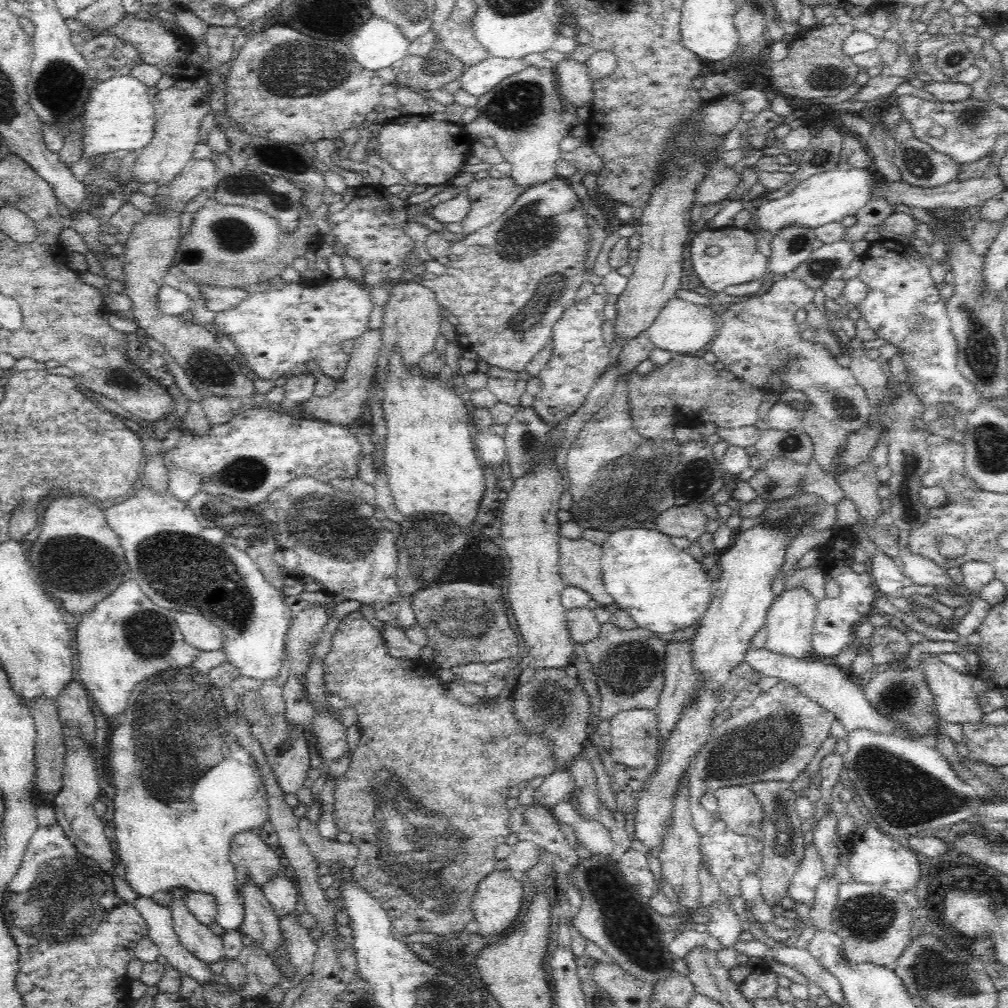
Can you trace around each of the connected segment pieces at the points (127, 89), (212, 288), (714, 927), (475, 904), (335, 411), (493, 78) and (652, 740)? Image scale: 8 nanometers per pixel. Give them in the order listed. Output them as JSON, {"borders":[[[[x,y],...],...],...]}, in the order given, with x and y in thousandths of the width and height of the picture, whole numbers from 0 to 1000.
{"borders":[[[[113,75],[107,79],[97,80],[93,88],[89,91],[87,104],[84,106],[82,116],[83,135],[82,135],[82,154],[71,167],[68,167],[73,176],[87,177],[87,171],[92,166],[93,155],[120,153],[128,151],[138,151],[149,143],[154,129],[154,105],[149,101],[147,87],[133,75]]],[[[198,281],[196,283],[199,302],[215,312],[234,304],[246,292],[246,290],[232,283],[210,281]]],[[[715,887],[714,895],[702,901],[705,905],[705,914],[701,923],[712,933],[718,942],[728,942],[734,933],[735,913],[722,899],[722,892],[721,889]]],[[[490,862],[475,875],[467,900],[478,929],[510,919],[518,901],[518,881],[517,870],[506,862]]],[[[379,324],[367,326],[361,333],[353,335],[343,369],[334,379],[332,387],[326,393],[312,392],[312,395],[300,403],[307,415],[314,416],[315,419],[336,421],[341,425],[358,420],[358,416],[364,417],[359,403],[364,401],[365,387],[370,383],[377,347],[379,347]]],[[[486,54],[480,63],[456,75],[457,90],[464,91],[470,97],[476,98],[498,81],[521,71],[522,67],[530,66],[534,67],[534,70],[548,70],[551,65],[536,54],[520,56],[517,60],[501,60]]],[[[650,704],[615,706],[606,715],[605,748],[625,762],[644,760],[651,752],[654,738]]]]}

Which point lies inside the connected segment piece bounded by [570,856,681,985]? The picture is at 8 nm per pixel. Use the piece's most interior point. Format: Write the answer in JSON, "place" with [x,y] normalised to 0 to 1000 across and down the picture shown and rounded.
{"place":[608,909]}

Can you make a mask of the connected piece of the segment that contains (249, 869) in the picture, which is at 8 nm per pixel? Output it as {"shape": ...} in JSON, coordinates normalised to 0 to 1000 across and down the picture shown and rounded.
{"shape":[[[240,824],[233,827],[230,831],[230,839],[227,843],[227,852],[230,854],[230,857],[232,857],[232,860],[234,860],[234,874],[236,874],[238,887],[239,879],[243,878],[248,870],[260,879],[276,865],[277,850],[271,846],[268,840],[262,837],[256,824]]]}

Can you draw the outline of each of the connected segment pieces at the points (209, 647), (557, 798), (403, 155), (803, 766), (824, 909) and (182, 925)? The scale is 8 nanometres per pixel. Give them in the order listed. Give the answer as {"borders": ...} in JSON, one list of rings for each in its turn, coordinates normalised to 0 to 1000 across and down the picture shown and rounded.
{"borders":[[[[176,607],[174,615],[188,640],[201,647],[221,645],[219,624],[200,609]]],[[[548,766],[530,784],[528,794],[532,800],[547,803],[553,796],[563,795],[570,787],[571,777],[565,766]]],[[[405,113],[399,119],[399,123],[382,122],[378,132],[369,138],[365,153],[369,149],[376,149],[389,166],[399,171],[403,181],[416,184],[445,183],[461,166],[469,165],[465,156],[469,145],[468,136],[457,123],[433,120],[425,113]]],[[[774,676],[763,687],[756,687],[747,700],[735,709],[708,719],[701,735],[693,740],[687,762],[683,764],[685,803],[690,824],[696,829],[708,816],[706,808],[694,797],[698,788],[756,775],[787,777],[794,768],[798,768],[810,746],[823,730],[823,718],[827,712],[825,707],[795,687],[791,680]]],[[[828,871],[813,873],[805,895],[803,913],[809,925],[824,923],[824,907],[830,892],[830,881],[834,876]]],[[[171,881],[170,884],[175,889],[169,902],[177,935],[202,956],[212,958],[222,954],[224,950],[220,930],[210,926],[206,918],[198,916],[183,897],[182,887],[187,882]]]]}

